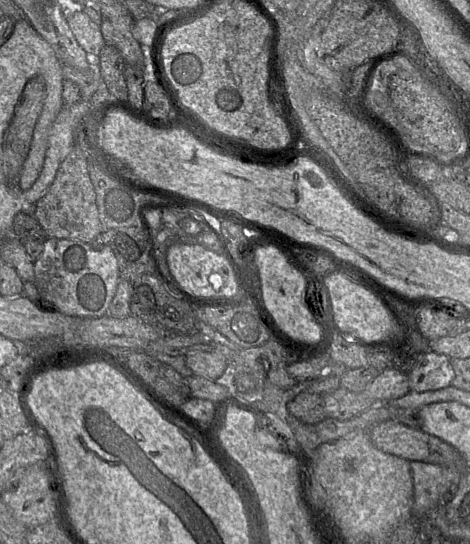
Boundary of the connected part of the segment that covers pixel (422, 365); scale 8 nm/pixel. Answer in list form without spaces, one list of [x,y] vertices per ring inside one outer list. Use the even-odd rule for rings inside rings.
[[[432,350],[422,354],[408,373],[411,391],[425,392],[452,385],[454,370],[451,358]]]

